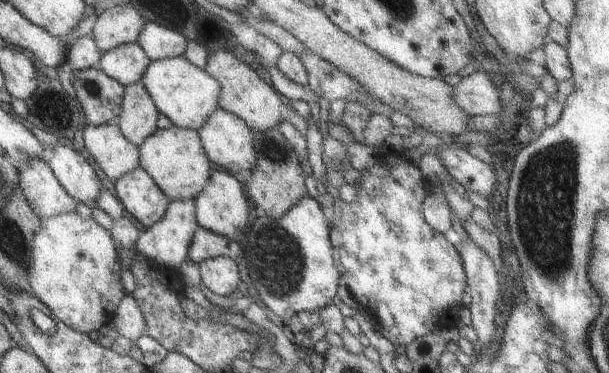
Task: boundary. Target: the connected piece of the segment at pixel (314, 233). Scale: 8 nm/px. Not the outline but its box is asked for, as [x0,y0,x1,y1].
[243,196,341,319]

